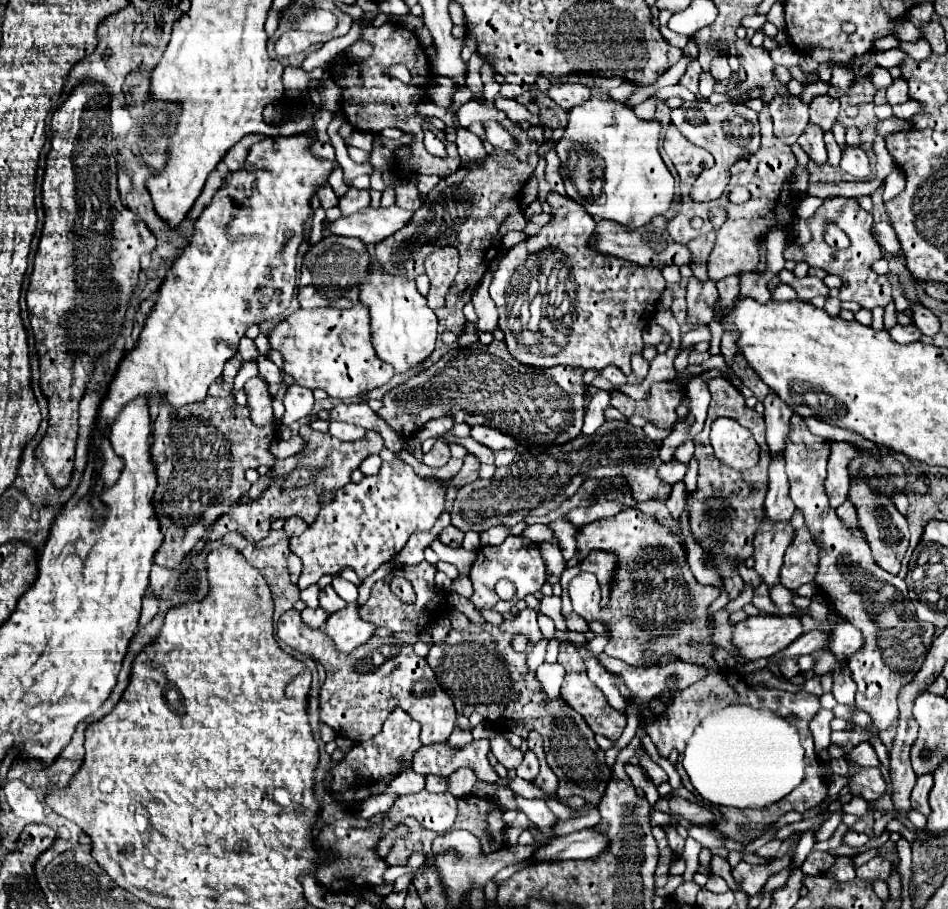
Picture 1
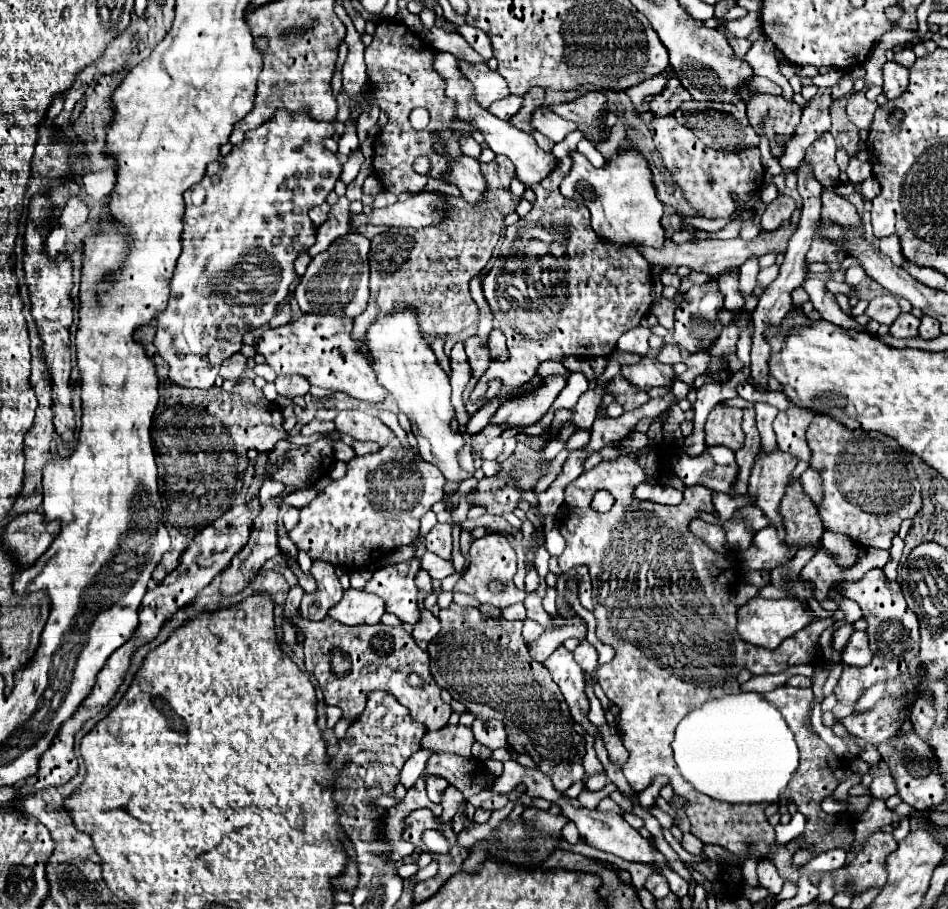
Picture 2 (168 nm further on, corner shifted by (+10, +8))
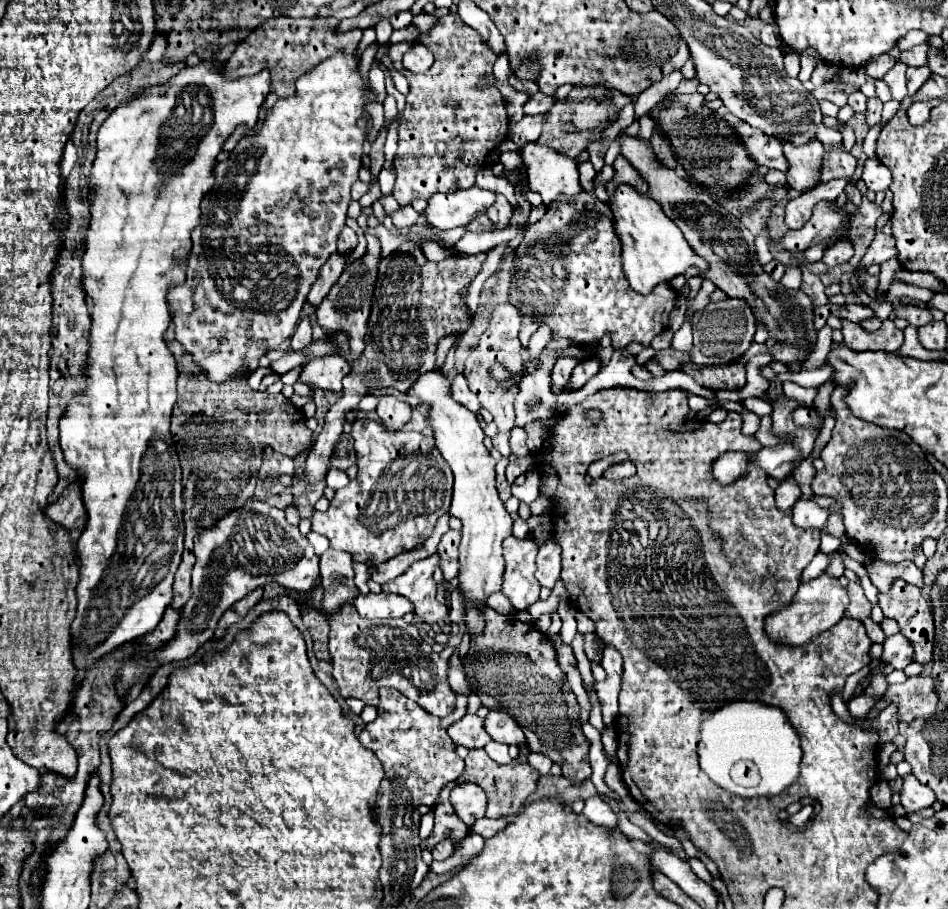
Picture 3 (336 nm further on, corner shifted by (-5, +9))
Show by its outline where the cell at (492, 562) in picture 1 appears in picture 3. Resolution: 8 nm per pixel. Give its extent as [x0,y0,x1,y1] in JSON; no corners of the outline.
[502,536,540,610]

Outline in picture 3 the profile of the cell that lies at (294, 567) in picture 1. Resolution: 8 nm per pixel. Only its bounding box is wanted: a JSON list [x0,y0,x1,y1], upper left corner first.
[330,604,456,716]

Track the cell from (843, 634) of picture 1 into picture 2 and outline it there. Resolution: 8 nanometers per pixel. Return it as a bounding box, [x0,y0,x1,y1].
[843,631,873,667]

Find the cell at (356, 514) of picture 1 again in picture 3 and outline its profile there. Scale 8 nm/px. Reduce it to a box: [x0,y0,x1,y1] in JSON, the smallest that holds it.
[312,420,452,566]

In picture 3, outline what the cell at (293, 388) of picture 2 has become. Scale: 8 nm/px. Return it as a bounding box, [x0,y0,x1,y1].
[298,356,350,392]

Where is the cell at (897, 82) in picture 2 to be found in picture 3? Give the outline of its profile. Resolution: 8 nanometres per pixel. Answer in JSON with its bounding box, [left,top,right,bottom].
[908,66,932,96]

